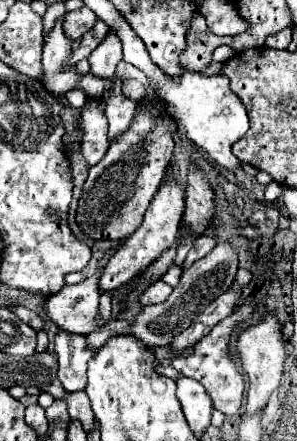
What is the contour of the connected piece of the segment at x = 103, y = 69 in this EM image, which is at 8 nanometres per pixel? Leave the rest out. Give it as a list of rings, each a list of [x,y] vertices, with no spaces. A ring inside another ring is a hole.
[[[110,32],[110,36],[106,36],[106,40],[102,40],[102,44],[88,56],[90,74],[94,74],[98,78],[112,78],[116,64],[120,60],[122,60],[122,44]]]

